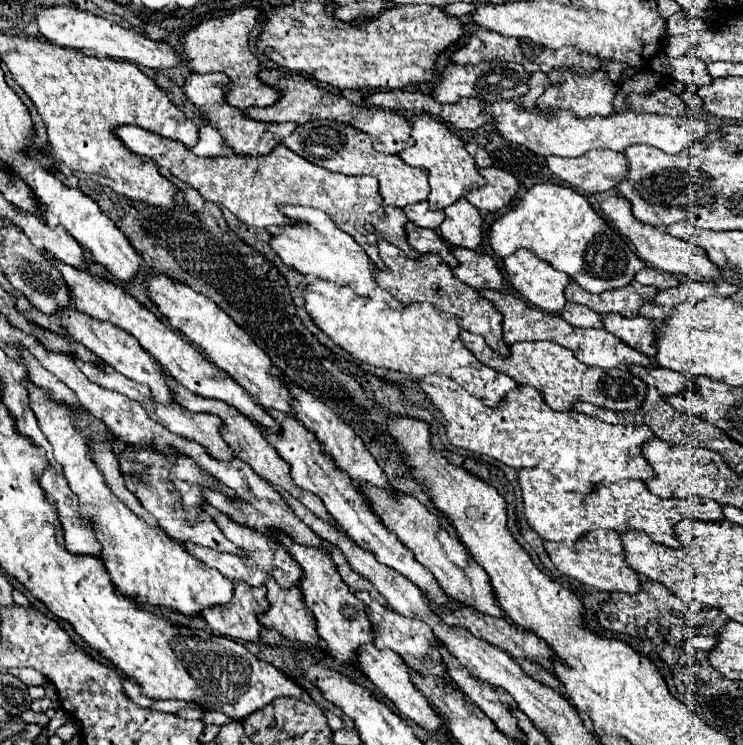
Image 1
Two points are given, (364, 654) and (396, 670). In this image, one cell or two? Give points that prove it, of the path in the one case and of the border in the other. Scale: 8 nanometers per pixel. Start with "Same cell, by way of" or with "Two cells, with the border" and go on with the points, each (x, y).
Same cell, by way of (374, 667)

